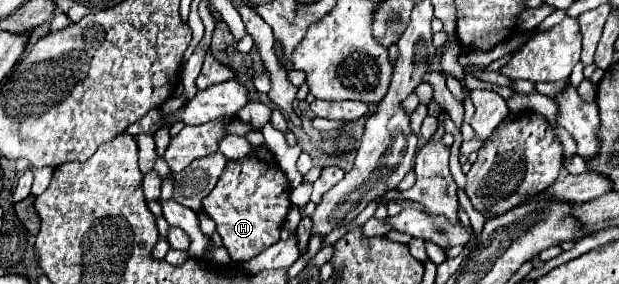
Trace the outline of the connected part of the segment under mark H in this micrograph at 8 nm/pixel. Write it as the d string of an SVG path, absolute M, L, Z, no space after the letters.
M259 145L259 147L251 147L251 153L245 155L243 159L227 161L215 189L203 199L203 211L217 223L217 233L221 235L223 245L229 251L231 259L233 261L249 261L279 241L281 227L283 227L285 217L291 207L289 195L291 195L291 185L289 185L285 173L277 165L277 161L271 155L271 151L267 149L267 145Z

